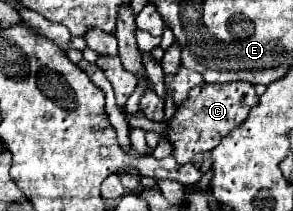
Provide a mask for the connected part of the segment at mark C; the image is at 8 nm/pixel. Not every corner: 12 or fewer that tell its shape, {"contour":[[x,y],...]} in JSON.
{"contour":[[250,83],[192,87],[168,123],[180,165],[242,125]]}

